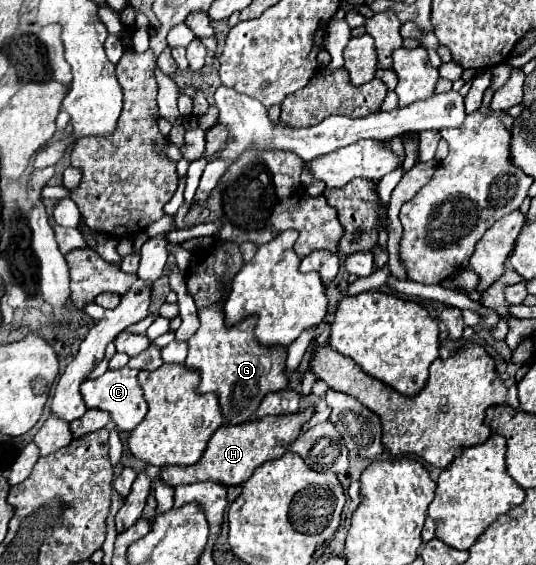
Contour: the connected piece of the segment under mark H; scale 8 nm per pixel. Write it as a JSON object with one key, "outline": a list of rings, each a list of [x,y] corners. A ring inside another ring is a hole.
{"outline":[[[307,407],[301,413],[291,415],[269,415],[263,419],[253,419],[241,425],[223,425],[215,431],[215,435],[209,439],[207,449],[203,457],[191,465],[191,467],[163,467],[161,479],[169,483],[171,487],[187,485],[187,483],[199,483],[199,481],[221,481],[223,485],[241,485],[245,483],[253,471],[263,465],[269,459],[277,459],[287,451],[287,445],[291,445],[303,425],[315,415],[315,407]]]}

